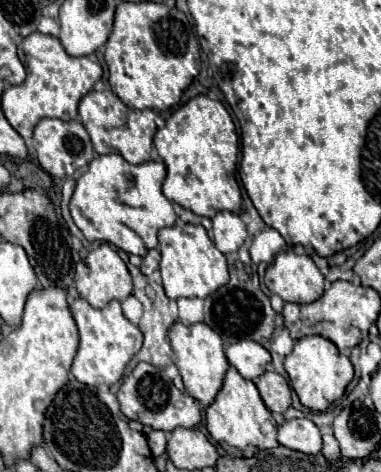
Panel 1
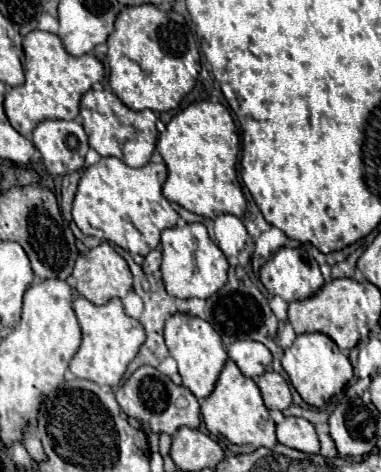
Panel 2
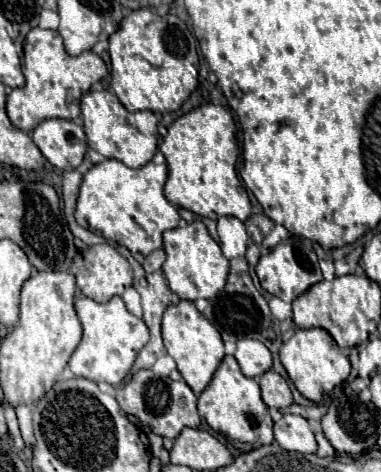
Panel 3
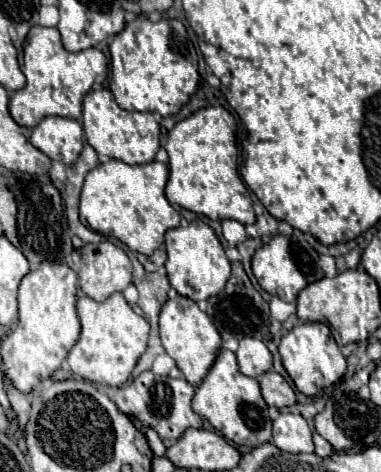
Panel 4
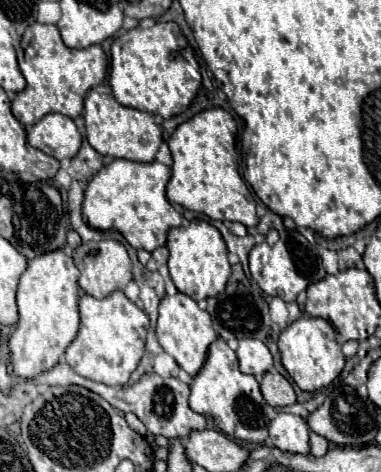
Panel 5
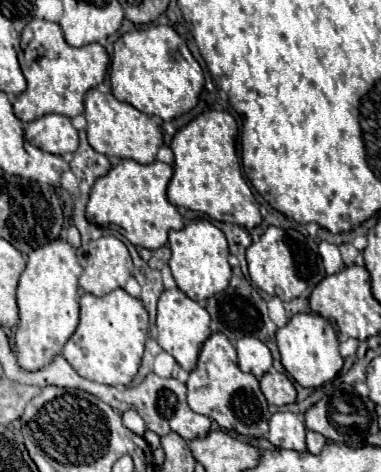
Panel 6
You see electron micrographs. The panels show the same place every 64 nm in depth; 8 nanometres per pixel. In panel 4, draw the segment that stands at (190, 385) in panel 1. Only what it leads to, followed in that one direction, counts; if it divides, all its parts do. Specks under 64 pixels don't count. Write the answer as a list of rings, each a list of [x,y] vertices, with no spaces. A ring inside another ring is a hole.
[[[176,296],[174,300],[166,300],[160,310],[160,340],[164,350],[174,358],[176,366],[184,372],[186,380],[192,386],[198,386],[206,376],[210,366],[216,360],[220,350],[220,334],[210,322],[208,314],[198,308],[198,304],[186,296]]]

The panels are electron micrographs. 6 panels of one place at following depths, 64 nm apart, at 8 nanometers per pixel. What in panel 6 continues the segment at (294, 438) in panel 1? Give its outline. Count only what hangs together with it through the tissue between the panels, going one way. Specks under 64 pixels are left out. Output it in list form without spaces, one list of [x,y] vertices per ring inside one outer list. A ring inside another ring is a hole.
[[[276,412],[270,418],[268,440],[276,448],[304,452],[306,450],[306,426],[302,418],[292,412]]]

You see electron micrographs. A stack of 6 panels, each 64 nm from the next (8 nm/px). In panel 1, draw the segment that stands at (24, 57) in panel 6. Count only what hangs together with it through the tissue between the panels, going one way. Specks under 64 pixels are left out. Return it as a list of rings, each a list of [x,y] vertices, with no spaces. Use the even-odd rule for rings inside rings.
[[[40,32],[26,36],[18,46],[17,54],[25,65],[28,76],[22,84],[8,86],[4,90],[2,110],[8,122],[12,124],[12,128],[22,138],[32,138],[32,130],[42,118],[74,120],[78,116],[80,98],[88,94],[92,86],[102,78],[100,62],[88,56],[80,56],[80,58],[68,56],[58,38]]]

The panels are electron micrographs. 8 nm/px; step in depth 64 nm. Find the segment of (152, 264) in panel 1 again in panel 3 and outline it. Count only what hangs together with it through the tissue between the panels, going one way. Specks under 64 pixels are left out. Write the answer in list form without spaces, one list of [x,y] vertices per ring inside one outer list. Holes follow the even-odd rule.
[[[154,250],[150,256],[146,256],[146,260],[144,260],[144,270],[146,270],[146,272],[158,272],[158,270],[162,268],[164,260],[166,260],[164,250]]]

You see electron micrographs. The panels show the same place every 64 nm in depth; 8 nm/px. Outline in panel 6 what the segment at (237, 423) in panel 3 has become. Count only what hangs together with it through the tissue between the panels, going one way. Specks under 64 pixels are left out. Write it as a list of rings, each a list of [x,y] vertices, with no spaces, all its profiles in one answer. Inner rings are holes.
[[[212,332],[208,340],[204,340],[196,368],[190,370],[186,386],[188,406],[198,414],[216,420],[224,430],[254,438],[268,434],[268,402],[260,392],[258,380],[238,368],[236,348],[222,332]]]

